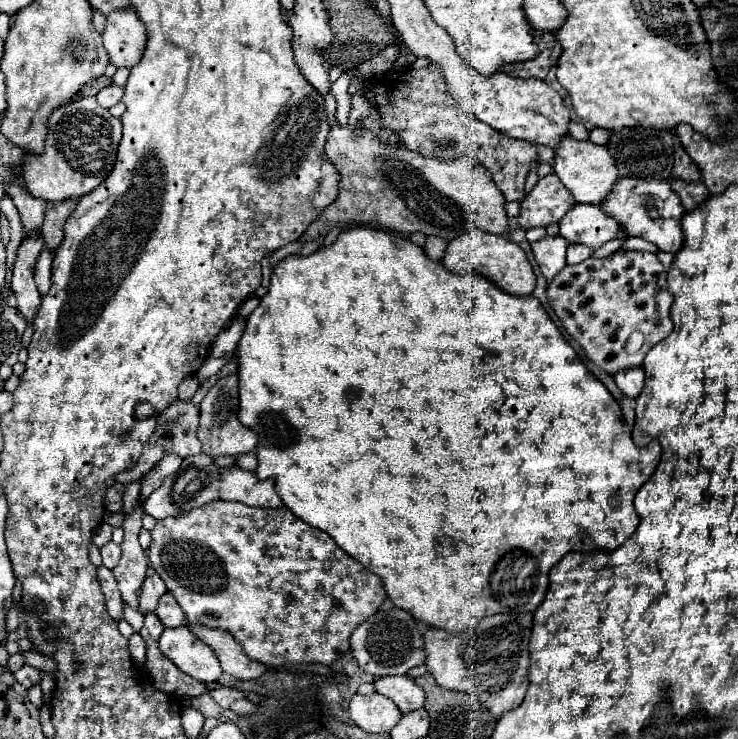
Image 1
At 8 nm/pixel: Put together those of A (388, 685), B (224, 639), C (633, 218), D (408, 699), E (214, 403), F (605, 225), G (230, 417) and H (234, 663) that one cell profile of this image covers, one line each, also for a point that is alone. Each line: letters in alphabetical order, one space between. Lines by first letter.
A D
B H
C
E G
F

